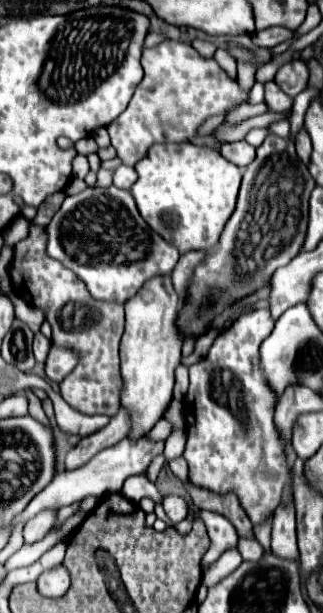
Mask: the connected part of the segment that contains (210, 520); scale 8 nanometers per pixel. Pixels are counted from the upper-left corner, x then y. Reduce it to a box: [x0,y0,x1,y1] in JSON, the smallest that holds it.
[197,511,239,569]

